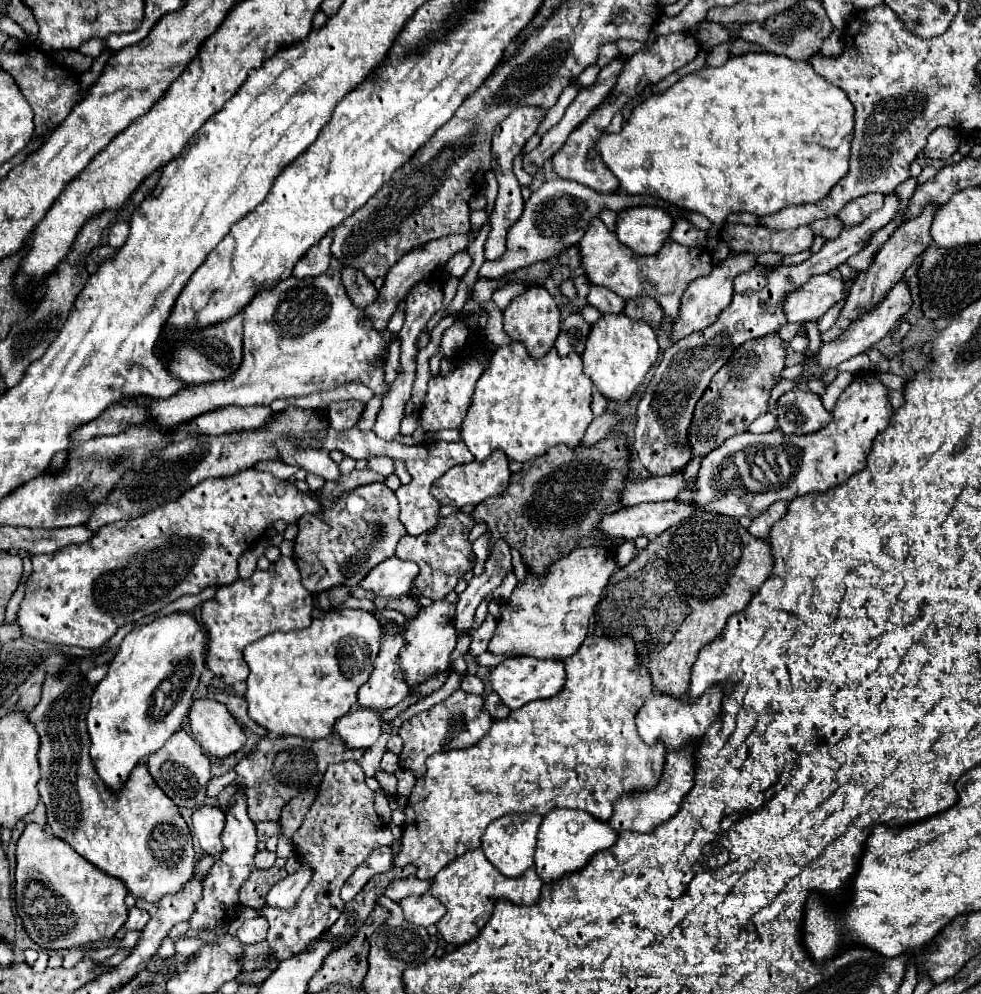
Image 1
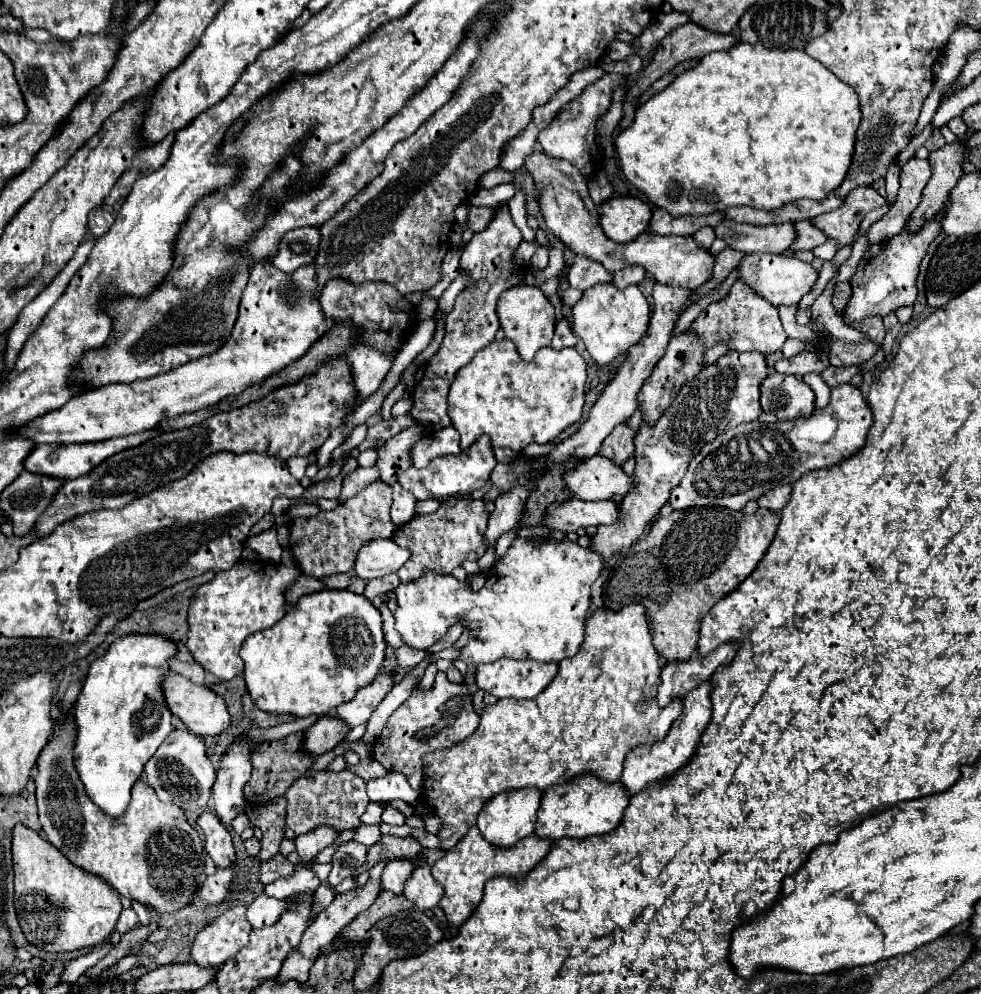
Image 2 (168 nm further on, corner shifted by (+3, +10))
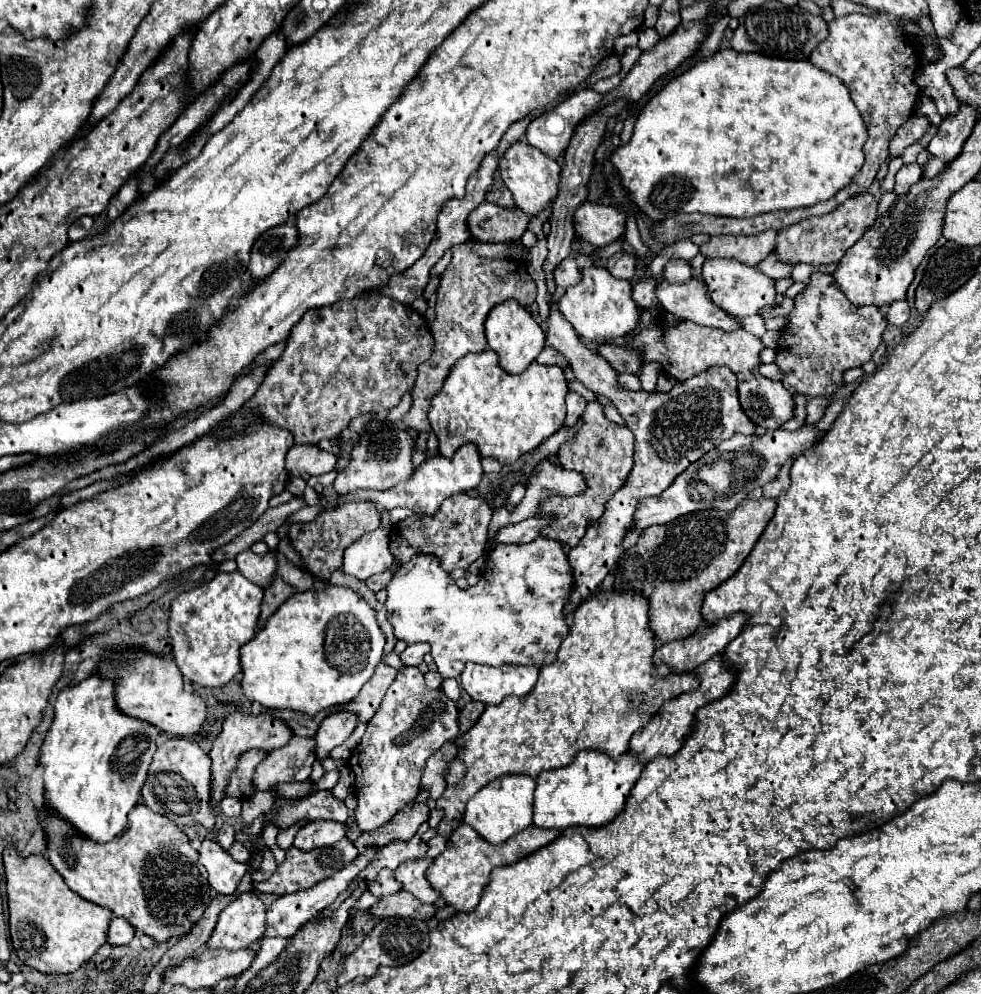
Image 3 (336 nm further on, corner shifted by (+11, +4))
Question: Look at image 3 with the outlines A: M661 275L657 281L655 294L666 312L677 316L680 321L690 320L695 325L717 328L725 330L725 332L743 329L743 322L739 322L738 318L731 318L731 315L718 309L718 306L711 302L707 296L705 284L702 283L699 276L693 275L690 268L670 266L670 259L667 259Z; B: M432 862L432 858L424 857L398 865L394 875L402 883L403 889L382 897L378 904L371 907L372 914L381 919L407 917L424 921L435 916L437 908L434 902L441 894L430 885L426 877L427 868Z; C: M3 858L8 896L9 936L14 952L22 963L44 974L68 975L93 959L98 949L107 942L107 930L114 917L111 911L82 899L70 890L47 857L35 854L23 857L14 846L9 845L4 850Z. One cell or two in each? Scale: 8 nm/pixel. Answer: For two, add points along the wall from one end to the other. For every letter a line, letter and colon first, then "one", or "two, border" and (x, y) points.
A: two, border (694, 276), (683, 282), (670, 282), (666, 279), (660, 279)
B: two, border (403, 889), (423, 902), (433, 903)
C: one

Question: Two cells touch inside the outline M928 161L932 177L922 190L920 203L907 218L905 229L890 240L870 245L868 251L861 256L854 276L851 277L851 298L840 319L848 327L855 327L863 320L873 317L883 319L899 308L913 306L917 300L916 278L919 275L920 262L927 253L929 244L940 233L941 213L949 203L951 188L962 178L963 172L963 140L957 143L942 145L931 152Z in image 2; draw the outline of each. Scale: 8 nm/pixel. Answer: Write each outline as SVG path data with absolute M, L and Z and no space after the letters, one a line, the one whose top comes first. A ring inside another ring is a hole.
M963 140L957 143L942 145L931 152L928 161L932 177L922 190L920 203L910 213L905 224L905 231L915 234L922 231L927 222L932 221L944 211L949 203L951 188L962 178L963 172Z
M941 213L922 228L922 231L910 234L905 229L890 240L870 245L868 251L861 256L854 276L851 277L851 298L840 319L848 327L855 327L863 320L873 317L883 319L899 308L913 306L917 300L916 278L919 275L920 262L927 253L929 244L940 233Z

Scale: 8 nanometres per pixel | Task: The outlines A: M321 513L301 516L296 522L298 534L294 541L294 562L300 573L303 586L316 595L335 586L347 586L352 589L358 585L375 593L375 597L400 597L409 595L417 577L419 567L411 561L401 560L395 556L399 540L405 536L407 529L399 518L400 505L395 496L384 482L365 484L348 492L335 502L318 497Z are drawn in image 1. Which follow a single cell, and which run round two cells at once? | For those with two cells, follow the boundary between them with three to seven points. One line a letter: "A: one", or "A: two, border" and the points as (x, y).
A: two, border (394, 556), (391, 555), (380, 561), (359, 584)

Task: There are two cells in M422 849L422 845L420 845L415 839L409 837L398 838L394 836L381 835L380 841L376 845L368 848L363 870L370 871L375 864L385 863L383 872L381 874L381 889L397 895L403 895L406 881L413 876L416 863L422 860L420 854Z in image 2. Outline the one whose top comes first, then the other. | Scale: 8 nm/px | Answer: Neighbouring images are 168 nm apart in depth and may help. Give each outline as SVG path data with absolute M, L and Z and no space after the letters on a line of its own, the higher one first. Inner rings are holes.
M381 835L380 841L368 848L363 870L370 871L375 864L388 863L394 859L406 859L418 863L422 860L420 854L422 849L422 845L415 839Z
M389 860L381 874L381 889L403 895L404 885L413 876L415 867L416 862L411 860Z

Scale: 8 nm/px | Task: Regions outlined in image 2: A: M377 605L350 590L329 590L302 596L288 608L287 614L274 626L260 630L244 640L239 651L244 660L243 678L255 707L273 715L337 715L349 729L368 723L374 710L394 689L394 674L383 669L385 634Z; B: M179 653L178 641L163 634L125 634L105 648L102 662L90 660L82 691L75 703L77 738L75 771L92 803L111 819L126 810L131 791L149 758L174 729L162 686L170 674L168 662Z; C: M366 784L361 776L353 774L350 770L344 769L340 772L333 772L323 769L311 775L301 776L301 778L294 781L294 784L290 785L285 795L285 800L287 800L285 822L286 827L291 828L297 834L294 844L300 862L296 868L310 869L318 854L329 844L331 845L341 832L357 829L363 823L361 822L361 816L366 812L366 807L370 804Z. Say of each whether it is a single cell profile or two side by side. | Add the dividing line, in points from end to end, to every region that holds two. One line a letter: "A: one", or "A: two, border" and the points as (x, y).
A: two, border (382, 668), (373, 678), (362, 685), (351, 699), (342, 703), (335, 710), (335, 714)
B: one
C: two, border (338, 834), (328, 825), (318, 825), (310, 831), (297, 835)

